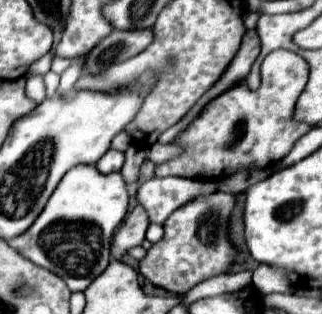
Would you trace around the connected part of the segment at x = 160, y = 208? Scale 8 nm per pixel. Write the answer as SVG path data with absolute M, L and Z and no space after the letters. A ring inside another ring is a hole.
M151 178L139 186L137 202L149 212L153 224L163 224L177 208L189 200L209 196L217 192L217 184L211 180L187 180L187 178Z

